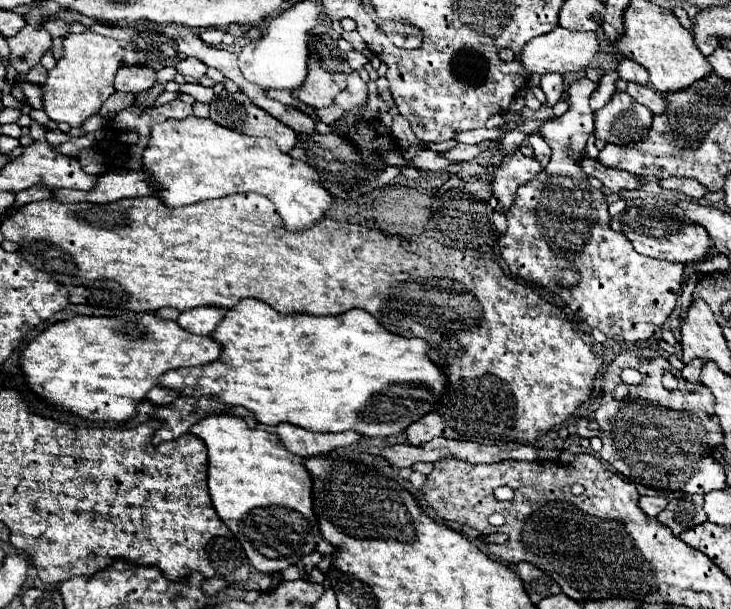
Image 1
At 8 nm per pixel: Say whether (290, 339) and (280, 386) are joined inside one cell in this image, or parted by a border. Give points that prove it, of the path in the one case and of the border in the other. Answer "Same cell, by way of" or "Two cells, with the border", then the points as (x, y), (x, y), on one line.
Same cell, by way of (295, 349), (285, 384)

